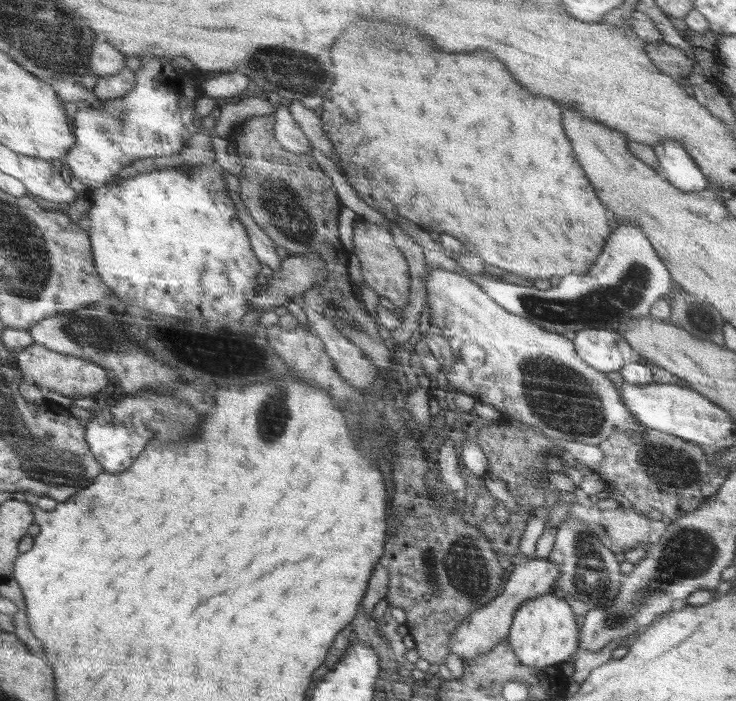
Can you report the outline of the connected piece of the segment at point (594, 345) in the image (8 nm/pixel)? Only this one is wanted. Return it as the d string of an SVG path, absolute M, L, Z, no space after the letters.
M586 328L573 338L578 355L600 372L621 370L632 362L632 350L617 330Z

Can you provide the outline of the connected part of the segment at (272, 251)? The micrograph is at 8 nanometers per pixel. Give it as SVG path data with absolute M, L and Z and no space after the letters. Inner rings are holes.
M228 190L228 193L230 193L230 197L234 199L234 203L238 207L238 218L240 218L246 232L248 232L254 255L257 256L260 262L270 267L273 272L278 272L283 261L276 253L276 243L254 222L252 215L248 213L248 209L246 209L246 205L244 205L244 201L242 201L238 192L236 190Z

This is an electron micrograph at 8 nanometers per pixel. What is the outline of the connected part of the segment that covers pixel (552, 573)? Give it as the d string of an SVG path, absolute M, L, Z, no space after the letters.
M535 556L532 559L521 558L518 560L509 570L506 590L502 590L503 594L497 600L490 602L488 606L482 607L469 615L462 622L461 627L457 629L457 632L450 636L449 652L457 654L462 660L466 660L492 651L494 646L498 645L498 642L508 638L518 607L528 600L533 600L552 591L558 576L560 576L560 567L554 565L548 557Z

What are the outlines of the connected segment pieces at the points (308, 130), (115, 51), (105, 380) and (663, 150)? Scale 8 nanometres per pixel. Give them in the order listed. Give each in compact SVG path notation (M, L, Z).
M296 100L292 101L288 108L291 116L296 120L296 123L304 131L308 140L312 143L312 146L322 151L324 156L331 158L335 163L338 163L338 157L336 157L336 151L332 147L330 137L324 132L324 128L315 111L304 107L302 102Z
M99 35L97 42L91 47L90 70L100 77L116 75L126 67L124 55L126 54Z
M38 343L19 351L17 359L25 379L29 379L36 385L47 386L67 397L74 399L94 397L110 386L110 372L105 366L79 356L55 351Z
M664 140L652 147L660 164L659 173L670 184L686 192L700 192L708 188L705 173L680 142Z

